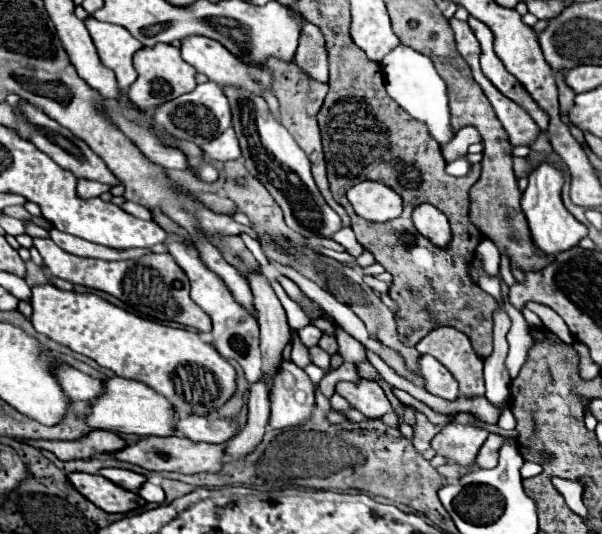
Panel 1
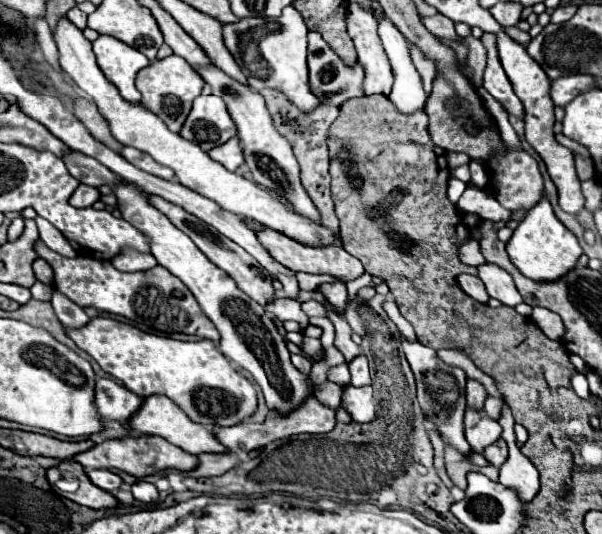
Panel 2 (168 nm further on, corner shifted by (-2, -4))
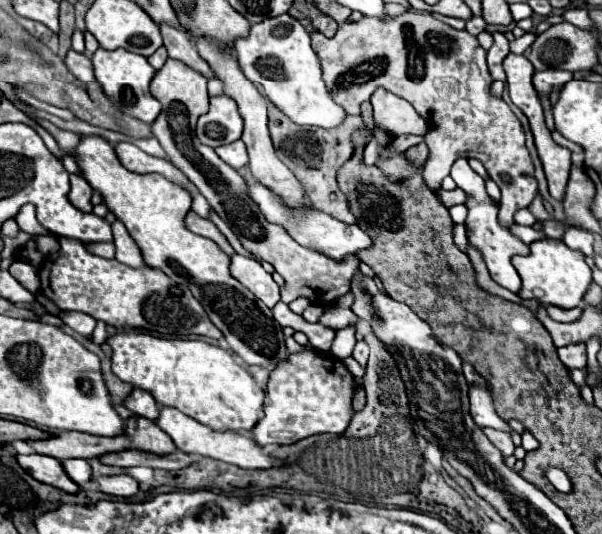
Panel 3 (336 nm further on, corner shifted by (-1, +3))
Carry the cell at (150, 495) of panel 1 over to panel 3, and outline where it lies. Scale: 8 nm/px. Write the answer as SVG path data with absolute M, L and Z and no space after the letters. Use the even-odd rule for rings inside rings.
M120 474L120 476L92 476L92 482L98 484L100 492L110 494L110 496L134 496L138 492L138 482L134 478L130 478L128 474Z

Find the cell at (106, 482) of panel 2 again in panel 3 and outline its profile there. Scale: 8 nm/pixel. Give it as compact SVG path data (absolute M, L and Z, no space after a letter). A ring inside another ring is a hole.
M78 458L62 460L62 468L70 476L70 480L74 480L76 484L88 482L92 478L92 468L90 468L88 460L78 460Z

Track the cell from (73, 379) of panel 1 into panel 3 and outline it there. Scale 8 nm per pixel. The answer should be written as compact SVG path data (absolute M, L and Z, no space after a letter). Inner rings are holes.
M138 388L128 396L126 408L128 408L130 412L138 414L138 416L144 416L144 418L152 420L152 422L154 422L154 420L158 418L158 414L160 414L160 406L158 406L158 402L152 398L152 394L148 394L148 392L144 392L144 390L138 390Z

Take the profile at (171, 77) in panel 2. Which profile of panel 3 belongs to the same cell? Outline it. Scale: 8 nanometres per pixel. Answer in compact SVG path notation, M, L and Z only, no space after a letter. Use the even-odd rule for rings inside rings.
M172 58L166 60L166 64L156 72L150 84L152 96L162 104L162 114L152 124L154 136L168 152L172 164L176 164L176 168L180 168L180 172L184 172L184 176L188 176L188 180L196 184L214 212L230 226L240 244L252 256L272 264L274 270L284 278L284 288L280 290L282 302L290 304L296 298L308 298L314 306L332 306L336 300L348 294L350 280L358 268L356 258L350 256L338 262L316 250L304 248L296 244L292 236L288 236L286 228L280 228L278 224L272 224L264 216L260 216L260 208L256 208L248 192L244 192L244 178L232 166L224 164L224 160L220 160L210 146L202 146L200 140L196 140L196 120L204 112L208 112L206 82L206 76L188 68L184 62Z

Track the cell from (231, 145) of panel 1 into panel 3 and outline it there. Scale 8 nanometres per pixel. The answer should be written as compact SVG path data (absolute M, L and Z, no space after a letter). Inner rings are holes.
M236 140L232 144L224 144L224 146L218 146L216 148L216 154L226 162L230 164L232 168L240 170L248 164L248 154L246 154L246 146L242 140Z

